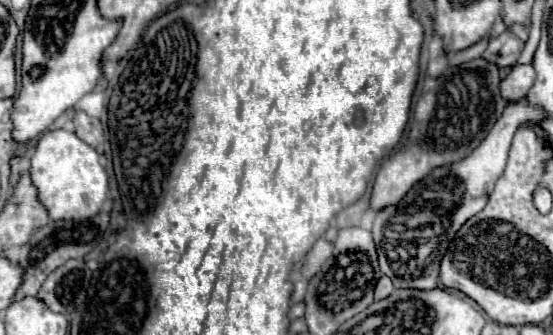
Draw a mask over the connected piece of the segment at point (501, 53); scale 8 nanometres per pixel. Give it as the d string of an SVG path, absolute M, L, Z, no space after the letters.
M504 31L502 35L498 35L496 39L490 41L490 45L482 57L496 63L498 67L506 67L506 65L514 65L518 61L522 49L524 49L524 41L518 39L512 31Z

